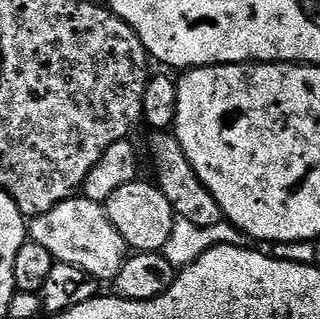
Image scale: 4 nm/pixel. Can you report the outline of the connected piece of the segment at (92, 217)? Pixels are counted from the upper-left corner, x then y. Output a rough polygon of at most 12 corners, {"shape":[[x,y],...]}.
{"shape":[[65,199],[28,235],[57,262],[113,281],[128,257],[105,206]]}

